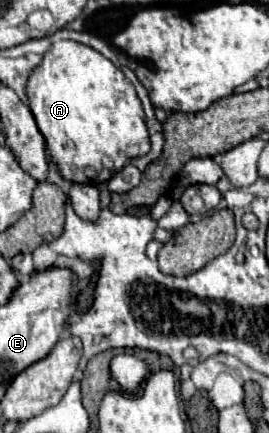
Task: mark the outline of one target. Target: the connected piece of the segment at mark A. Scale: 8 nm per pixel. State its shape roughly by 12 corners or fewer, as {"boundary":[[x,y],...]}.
{"boundary":[[55,42],[29,108],[69,182],[151,148],[133,84],[97,50]]}

